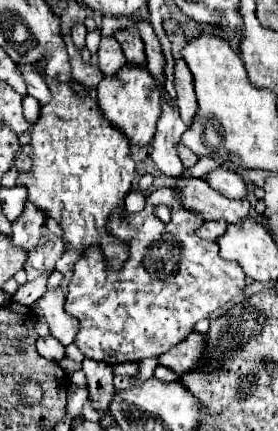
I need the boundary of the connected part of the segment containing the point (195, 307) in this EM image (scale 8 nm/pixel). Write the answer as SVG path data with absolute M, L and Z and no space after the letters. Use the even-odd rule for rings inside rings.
M163 186L163 188L155 188L153 192L147 194L145 198L145 208L141 212L135 212L135 214L127 214L125 218L121 216L111 216L111 224L107 224L107 228L111 228L111 232L115 232L115 236L119 236L121 240L127 240L129 242L129 258L127 262L123 264L123 272L119 272L119 276L107 276L107 272L103 272L103 256L99 256L99 252L91 252L91 256L83 256L77 260L75 264L75 270L73 270L73 278L69 280L67 284L67 300L65 300L65 310L75 316L79 320L79 332L77 332L77 338L75 338L75 346L83 352L85 358L93 358L93 360L99 360L99 362L105 362L109 366L115 366L115 364L123 364L123 362L139 362L143 358L157 358L161 356L163 352L171 350L173 346L177 346L179 342L183 342L195 328L195 324L203 318L209 318L211 312L215 312L217 308L225 306L231 298L243 294L245 290L245 274L243 270L239 268L237 262L229 262L229 260L223 260L219 256L219 246L217 242L207 242L207 240L201 240L195 230L203 224L205 220L201 216L197 216L195 212L187 210L183 204L181 204L181 194L177 188L169 188L169 186ZM157 206L169 206L171 208L171 222L161 222L157 216L155 216L155 210Z

